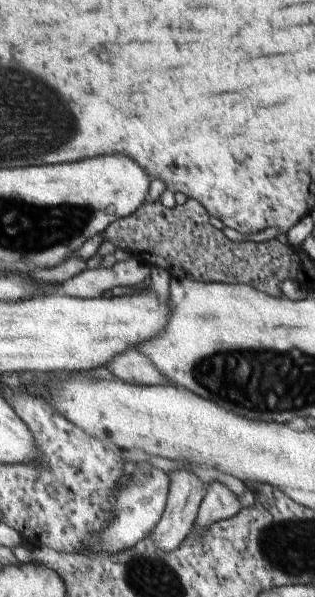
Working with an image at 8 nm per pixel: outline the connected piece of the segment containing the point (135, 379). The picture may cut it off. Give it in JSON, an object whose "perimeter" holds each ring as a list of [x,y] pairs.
{"perimeter":[[[137,350],[124,352],[116,356],[107,366],[115,378],[132,385],[155,386],[167,385],[170,382],[152,360]]]}

